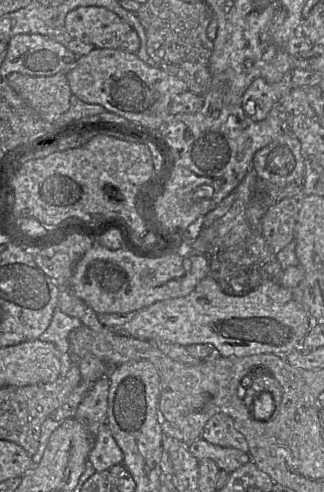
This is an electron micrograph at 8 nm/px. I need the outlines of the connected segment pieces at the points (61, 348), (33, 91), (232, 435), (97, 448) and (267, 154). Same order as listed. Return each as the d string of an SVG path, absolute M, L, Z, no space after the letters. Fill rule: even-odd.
M57 306L54 310L50 325L38 338L41 341L54 344L60 353L60 376L65 376L75 364L69 353L68 336L71 331L81 326L82 322L78 318L66 315Z
M14 72L5 79L44 121L53 123L70 107L72 92L64 72L52 76L29 76Z
M217 413L208 420L201 437L211 444L248 453L244 436L235 428L233 419L224 413Z
M102 425L95 437L93 448L88 455L88 462L93 465L97 472L101 472L123 463L123 460L123 452L113 438L108 425Z
M285 129L255 153L252 169L259 178L278 186L300 179L305 173L305 155L299 139Z

